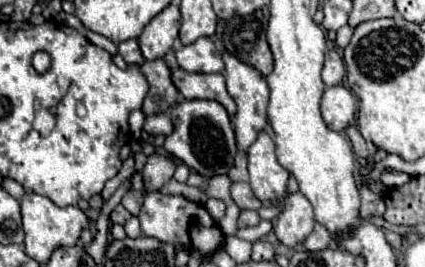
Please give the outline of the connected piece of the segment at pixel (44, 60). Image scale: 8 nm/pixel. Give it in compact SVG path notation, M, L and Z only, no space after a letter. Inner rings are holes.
M39 50L39 52L35 52L35 54L33 54L33 60L31 60L31 64L33 64L35 72L43 74L43 72L47 72L47 70L51 68L51 56L49 56L47 52Z

